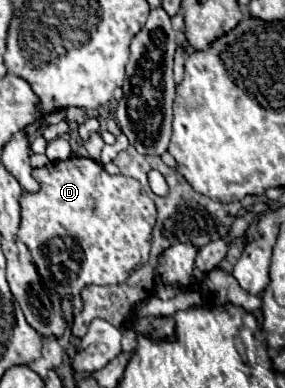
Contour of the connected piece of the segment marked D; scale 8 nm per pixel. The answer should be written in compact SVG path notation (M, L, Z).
M82 157L52 161L46 167L34 169L32 175L40 189L36 193L22 191L22 221L18 227L18 239L28 247L30 261L36 265L36 271L46 287L60 299L78 295L90 283L122 283L130 271L148 261L152 229L156 225L156 205L134 177L108 175L96 161Z

